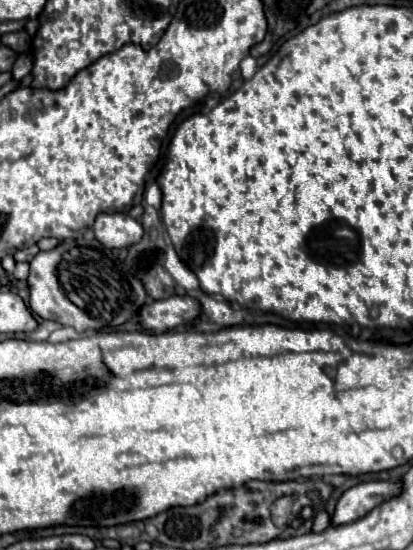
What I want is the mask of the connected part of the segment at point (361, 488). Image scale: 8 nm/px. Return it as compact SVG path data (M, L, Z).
M362 482L350 490L346 490L330 518L330 526L348 524L352 520L358 520L360 516L366 516L388 492L392 492L392 484L396 482Z

